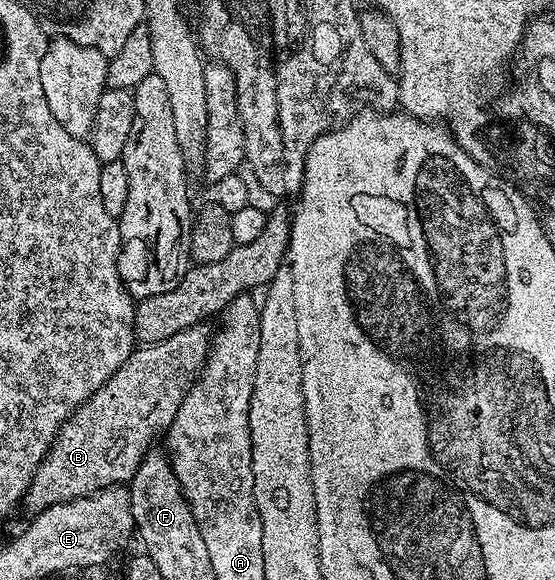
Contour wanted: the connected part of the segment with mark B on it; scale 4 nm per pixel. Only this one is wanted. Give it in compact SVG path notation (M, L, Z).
M205 322L196 324L194 327L184 329L180 333L172 333L164 341L155 343L144 343L135 346L134 352L62 423L58 434L54 436L54 443L47 451L42 463L36 469L36 473L30 482L30 488L26 491L24 507L30 513L37 513L48 509L52 505L60 505L72 501L76 497L90 495L105 487L129 484L130 478L136 473L136 469L149 451L152 449L154 438L163 436L169 431L176 413L190 384L198 378L206 359L210 356L210 345L212 342L212 331Z

